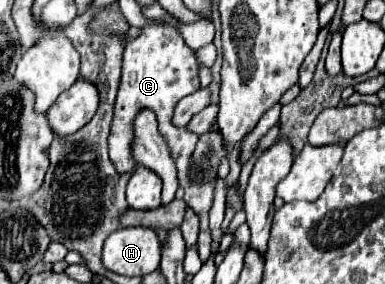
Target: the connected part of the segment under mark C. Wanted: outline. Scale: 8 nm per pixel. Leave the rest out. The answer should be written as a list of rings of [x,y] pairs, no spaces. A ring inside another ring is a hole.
[[[152,22],[148,26],[140,28],[138,38],[128,40],[124,48],[124,62],[122,62],[122,80],[116,96],[114,106],[114,120],[112,120],[112,132],[110,132],[110,160],[118,168],[118,172],[128,172],[136,166],[130,154],[130,142],[132,142],[132,120],[138,114],[140,108],[150,108],[158,116],[160,132],[166,138],[166,144],[170,146],[172,160],[178,166],[178,178],[180,186],[184,188],[184,202],[194,208],[194,212],[200,216],[200,236],[198,236],[198,252],[202,262],[208,260],[210,248],[212,248],[212,236],[208,228],[208,210],[212,206],[212,194],[214,184],[190,184],[188,182],[188,164],[190,154],[194,152],[194,144],[198,140],[196,134],[188,132],[186,128],[176,128],[170,118],[174,112],[174,106],[180,98],[196,92],[200,88],[198,80],[198,60],[194,56],[194,50],[182,40],[182,36],[166,22]]]

